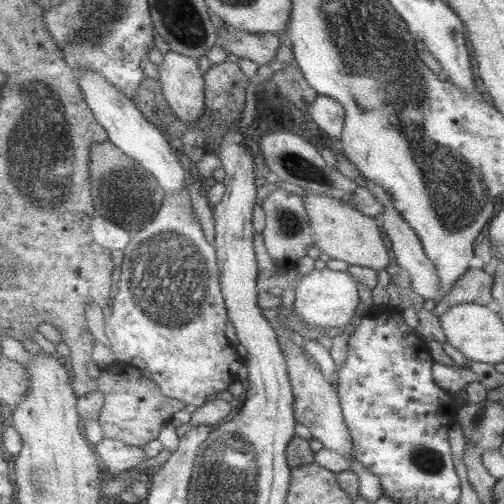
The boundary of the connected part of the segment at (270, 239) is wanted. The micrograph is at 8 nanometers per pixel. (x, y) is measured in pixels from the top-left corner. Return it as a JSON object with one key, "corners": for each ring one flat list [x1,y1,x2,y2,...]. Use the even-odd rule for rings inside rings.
{"corners":[[271,188,270,195,261,205,265,210,266,225,263,239,267,252,280,269,294,269,297,262,307,256,307,247,316,245,311,216,304,203,304,197,280,188]]}

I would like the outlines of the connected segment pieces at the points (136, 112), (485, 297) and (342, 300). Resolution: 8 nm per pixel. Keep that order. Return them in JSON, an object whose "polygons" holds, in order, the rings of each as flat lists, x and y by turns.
{"polygons":[[[77,71,75,73,89,108,93,109,97,121,109,134,108,140,148,168,157,177,167,194,178,193,185,187,187,172,183,169,183,164,179,161,179,156,174,152,172,145,169,144,169,137,144,116,136,102,131,100,118,86,104,79,99,71]],[[480,263,469,268,468,272,461,276,448,295,437,302,436,315,440,315,458,304,489,304,491,296,494,296,493,280,495,276,487,274]],[[313,269,309,274,298,279,294,294,294,316,298,315,300,322,306,322,307,327,313,330,327,330,327,328,345,327,353,316,357,314,357,308,361,304,357,280,349,272,337,272,337,270]]]}

